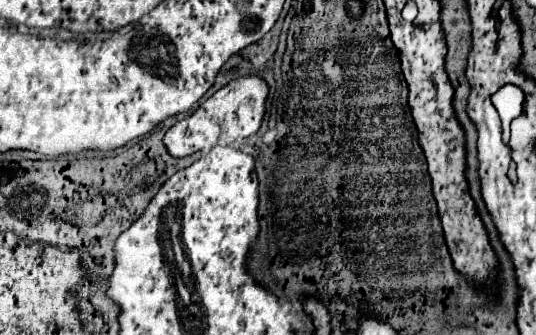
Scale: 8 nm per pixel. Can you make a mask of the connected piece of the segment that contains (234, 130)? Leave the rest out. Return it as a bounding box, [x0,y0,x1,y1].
[164,75,268,159]

